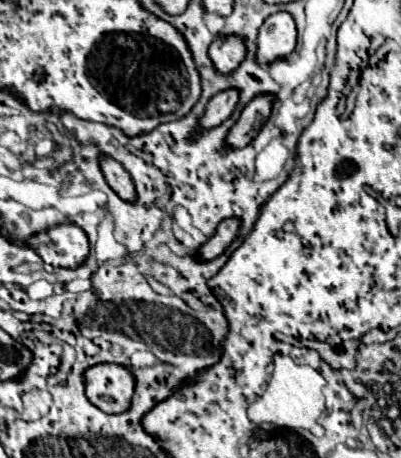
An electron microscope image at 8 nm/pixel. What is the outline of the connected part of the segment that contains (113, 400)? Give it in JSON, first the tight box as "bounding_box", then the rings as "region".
{"bounding_box":[85,363,135,413],"region":[[[101,363],[85,373],[87,397],[105,413],[123,413],[129,409],[135,393],[135,377],[123,365]]]}

